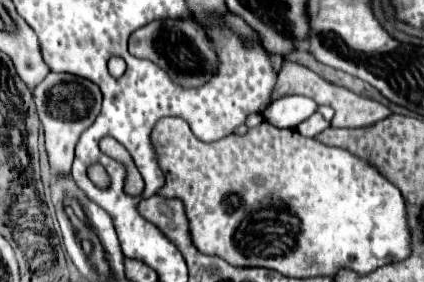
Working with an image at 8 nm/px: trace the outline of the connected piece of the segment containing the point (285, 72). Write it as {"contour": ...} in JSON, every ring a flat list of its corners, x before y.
{"contour":[[283,61,281,71,279,71,279,79,277,79,277,85,275,85,275,91,273,91,273,99,285,97,285,95,305,95,305,97,313,99,317,105,333,107,335,109,335,117,331,121,333,127,367,127,367,125,373,125,373,123,381,121,381,119,385,119,393,113,387,105,373,101,369,97,357,95,347,87,339,87,339,85,323,79,315,71,307,69,305,65,299,65,299,63,293,63,293,61]]}

